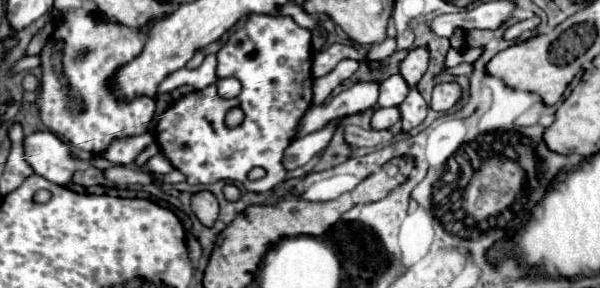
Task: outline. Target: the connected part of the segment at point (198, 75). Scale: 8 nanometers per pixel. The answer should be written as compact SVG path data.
M207 54L203 64L195 70L187 70L187 68L181 68L177 72L173 72L165 82L167 82L167 90L173 90L181 84L191 84L195 90L203 90L207 88L209 84L215 84L217 82L217 74L215 74L215 66L217 66L217 58L215 54Z

